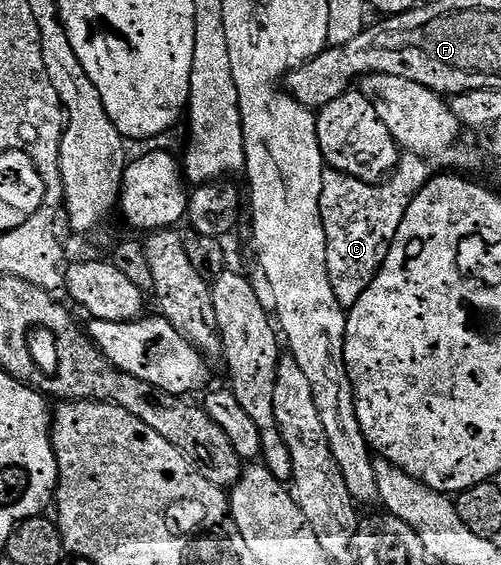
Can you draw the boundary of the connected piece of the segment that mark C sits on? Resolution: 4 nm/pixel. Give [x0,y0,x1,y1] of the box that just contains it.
[319,154,431,309]

